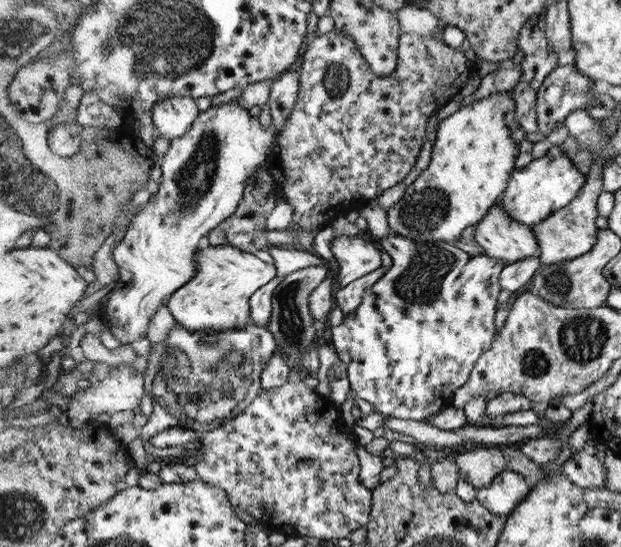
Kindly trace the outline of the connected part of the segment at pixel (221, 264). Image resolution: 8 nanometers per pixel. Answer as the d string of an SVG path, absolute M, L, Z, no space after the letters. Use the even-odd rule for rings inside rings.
M230 244L224 246L210 245L207 249L202 250L198 254L198 264L200 264L200 272L194 278L194 282L190 282L188 286L184 286L169 302L172 314L175 314L176 321L180 325L184 325L190 332L229 332L236 329L244 329L252 321L252 309L248 308L250 296L255 293L276 276L277 268L273 264L266 264L260 258L256 258L254 253L244 251L238 246Z

